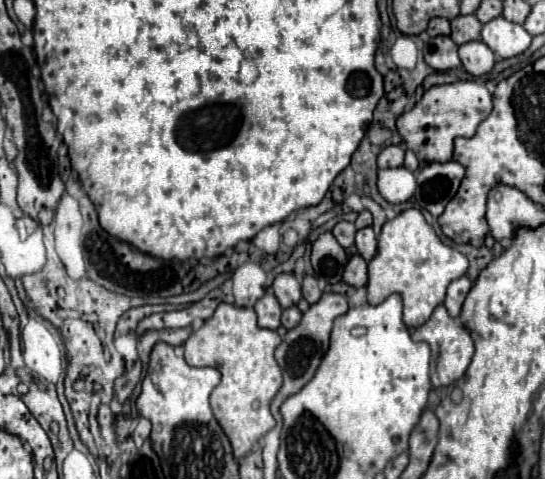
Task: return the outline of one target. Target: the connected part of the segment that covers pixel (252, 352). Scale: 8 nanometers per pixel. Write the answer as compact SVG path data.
M219 304L215 314L209 320L205 320L205 324L197 332L193 332L191 338L187 338L187 342L183 344L185 360L189 366L213 366L221 372L221 384L211 392L211 408L217 422L223 426L225 434L229 436L233 454L237 458L245 456L251 450L251 446L275 426L275 418L271 416L269 406L283 384L281 368L273 356L279 344L281 344L281 336L275 330L259 328L257 314L253 308L237 308L233 304Z

